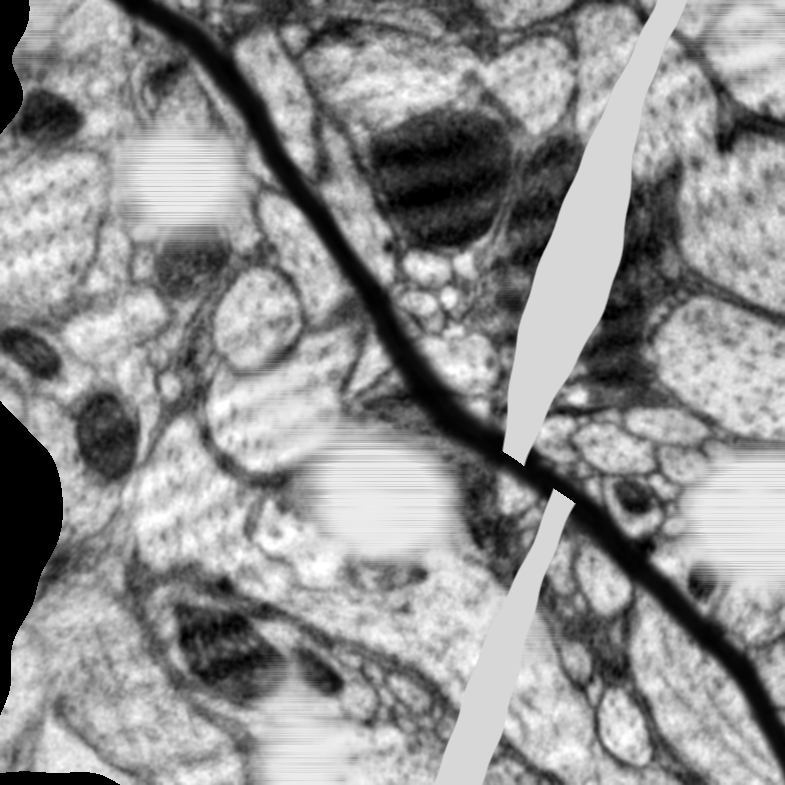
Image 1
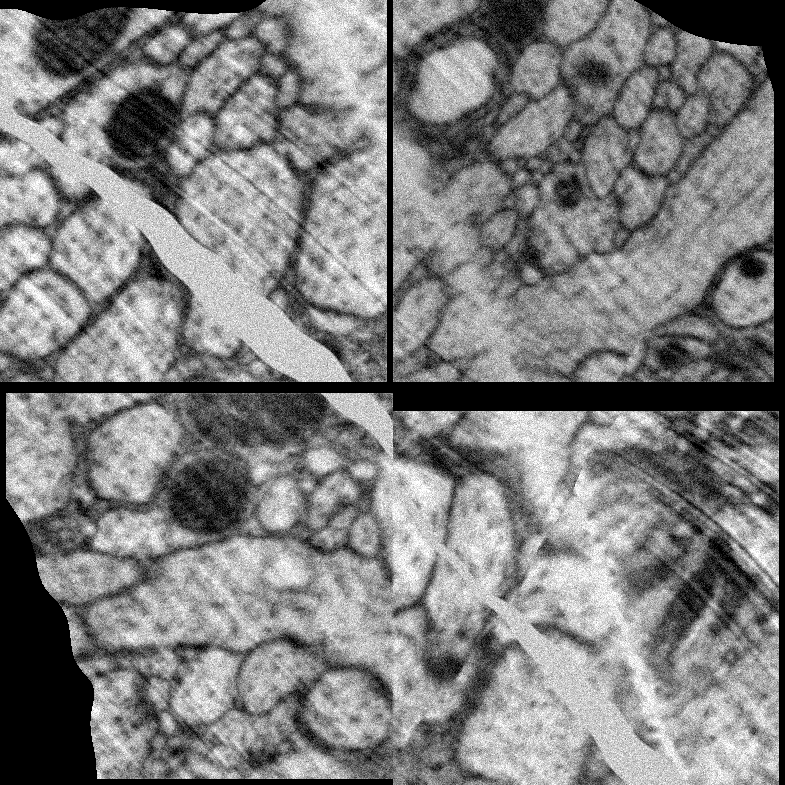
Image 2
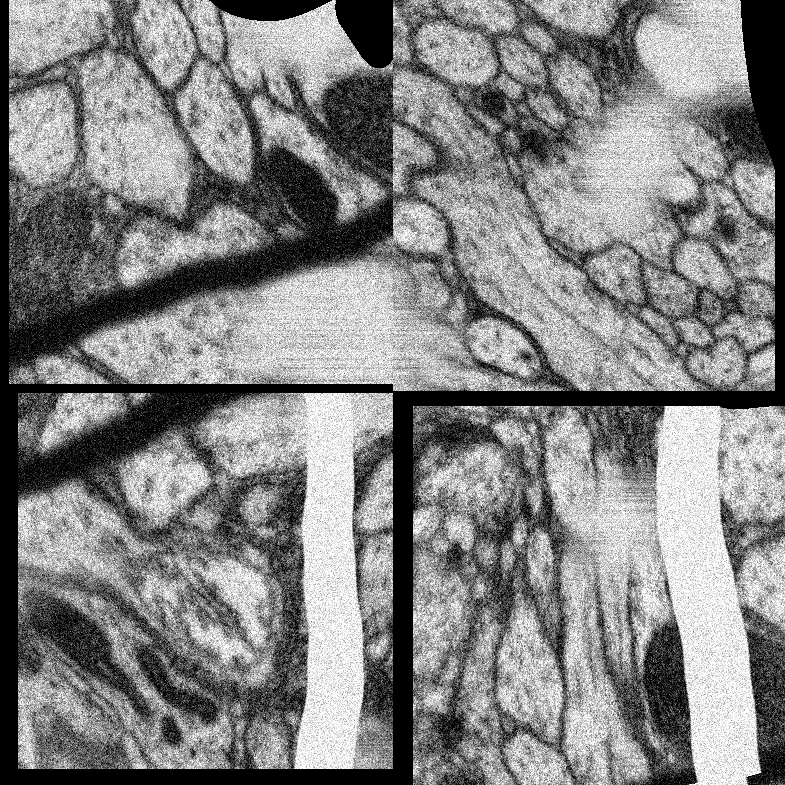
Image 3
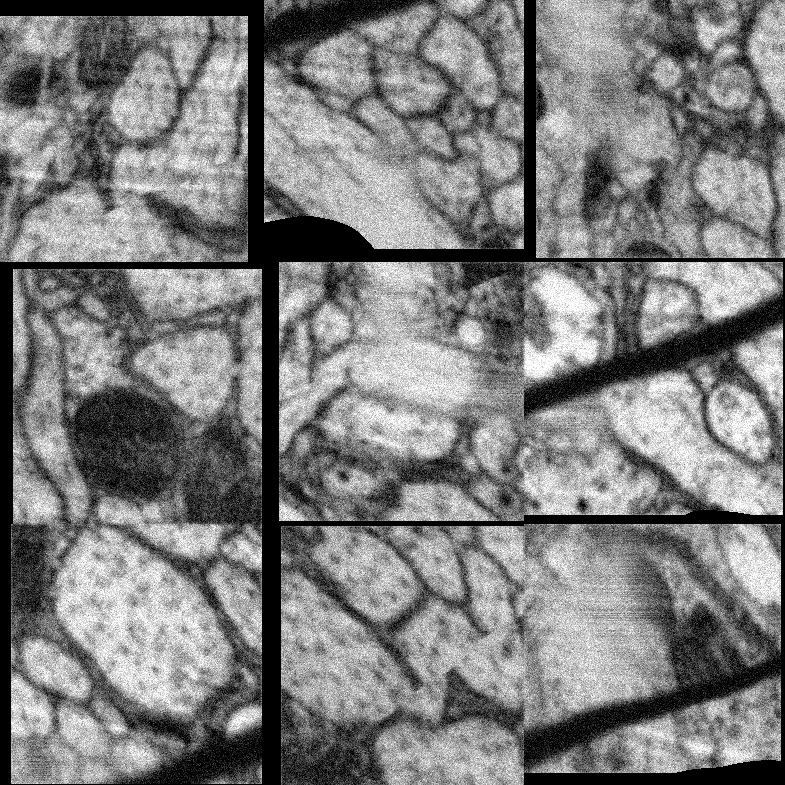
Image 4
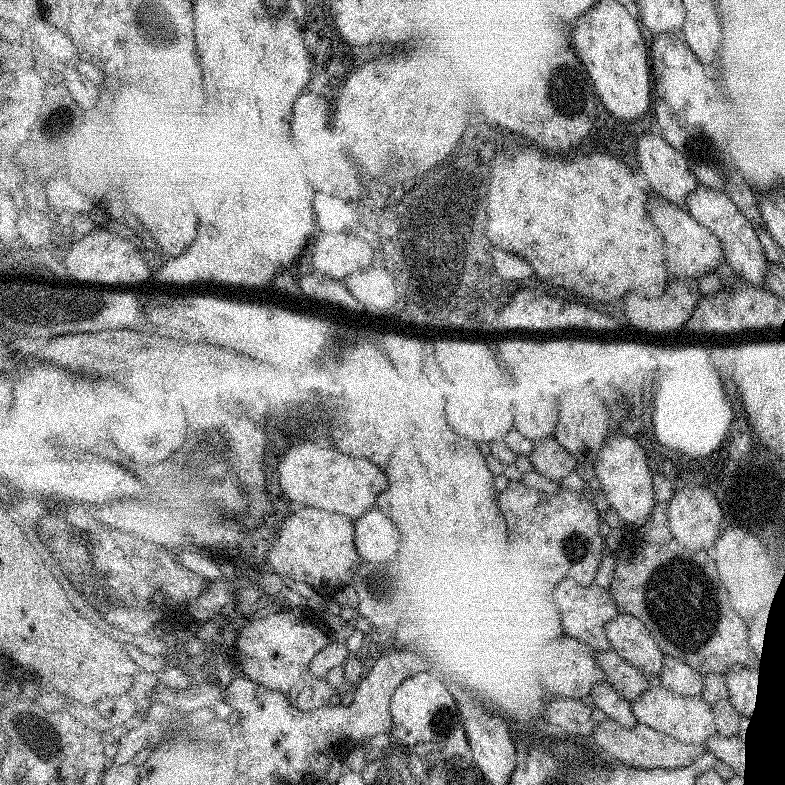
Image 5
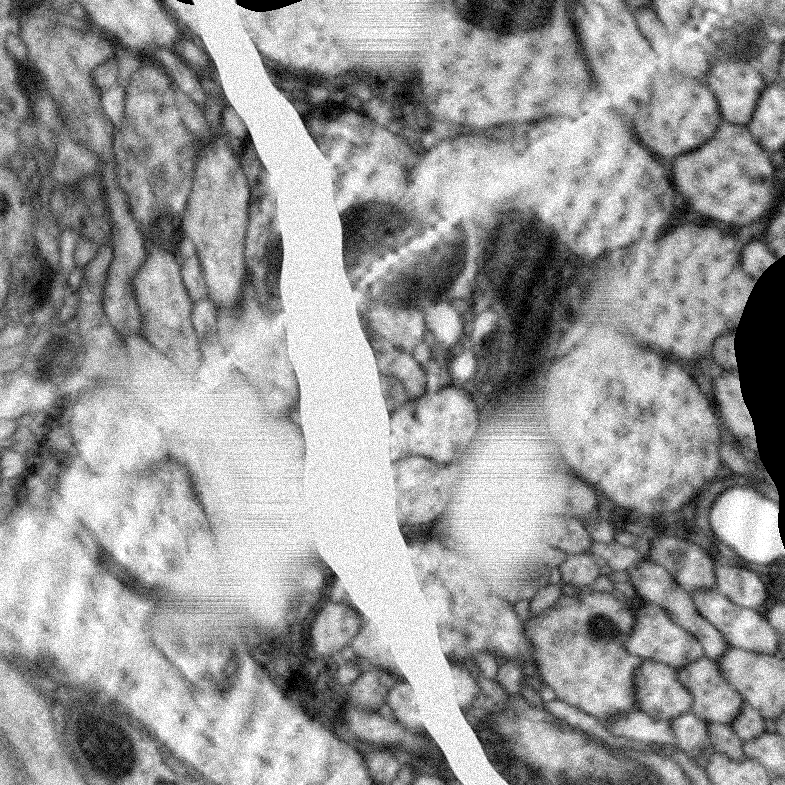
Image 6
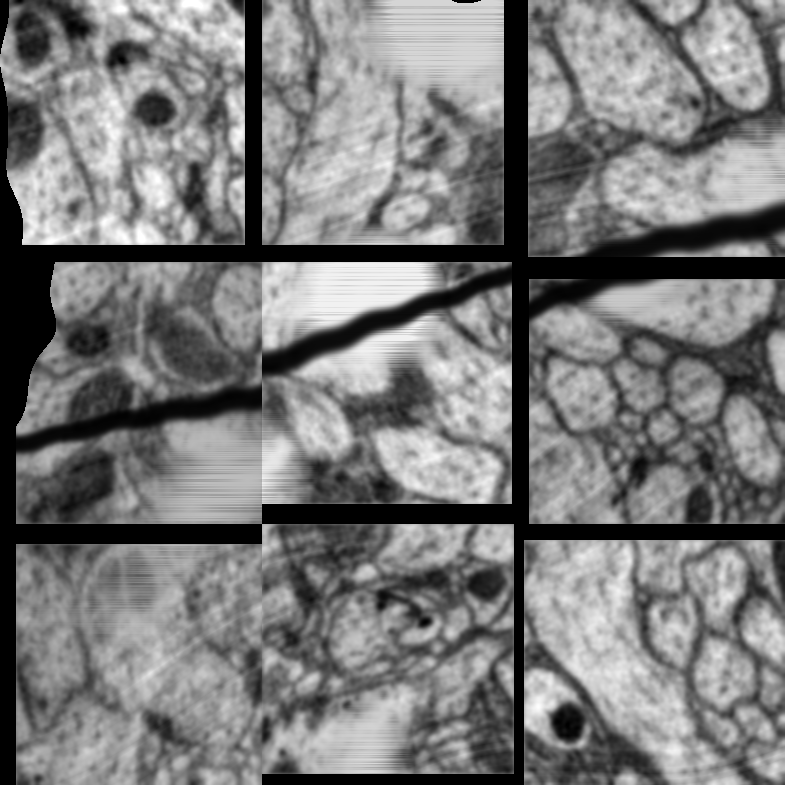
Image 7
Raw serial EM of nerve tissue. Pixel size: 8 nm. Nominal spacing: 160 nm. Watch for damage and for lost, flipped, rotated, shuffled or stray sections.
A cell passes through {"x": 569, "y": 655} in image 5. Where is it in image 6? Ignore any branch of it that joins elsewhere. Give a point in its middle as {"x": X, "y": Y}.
{"x": 717, "y": 701}

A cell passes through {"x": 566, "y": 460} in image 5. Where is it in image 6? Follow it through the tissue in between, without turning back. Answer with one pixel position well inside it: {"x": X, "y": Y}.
{"x": 579, "y": 570}

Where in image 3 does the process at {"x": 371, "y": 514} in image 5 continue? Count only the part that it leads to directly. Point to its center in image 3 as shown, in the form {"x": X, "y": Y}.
{"x": 420, "y": 229}

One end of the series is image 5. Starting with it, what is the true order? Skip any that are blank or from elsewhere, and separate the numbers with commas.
5, 7, 2, 3, 4, 1, 6

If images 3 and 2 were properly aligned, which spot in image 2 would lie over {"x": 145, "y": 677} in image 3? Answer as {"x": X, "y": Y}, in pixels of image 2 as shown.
{"x": 706, "y": 616}

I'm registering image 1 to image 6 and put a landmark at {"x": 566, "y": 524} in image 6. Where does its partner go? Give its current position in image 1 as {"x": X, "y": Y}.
{"x": 694, "y": 462}

